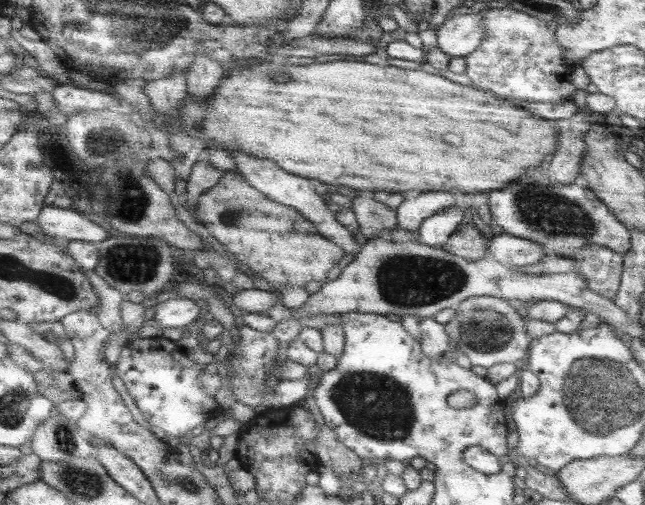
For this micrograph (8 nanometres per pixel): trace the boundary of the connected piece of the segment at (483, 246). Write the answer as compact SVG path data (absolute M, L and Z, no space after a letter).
M467 220L443 248L455 256L477 262L491 256L489 244L491 244L491 238L485 238L485 234L471 220Z

